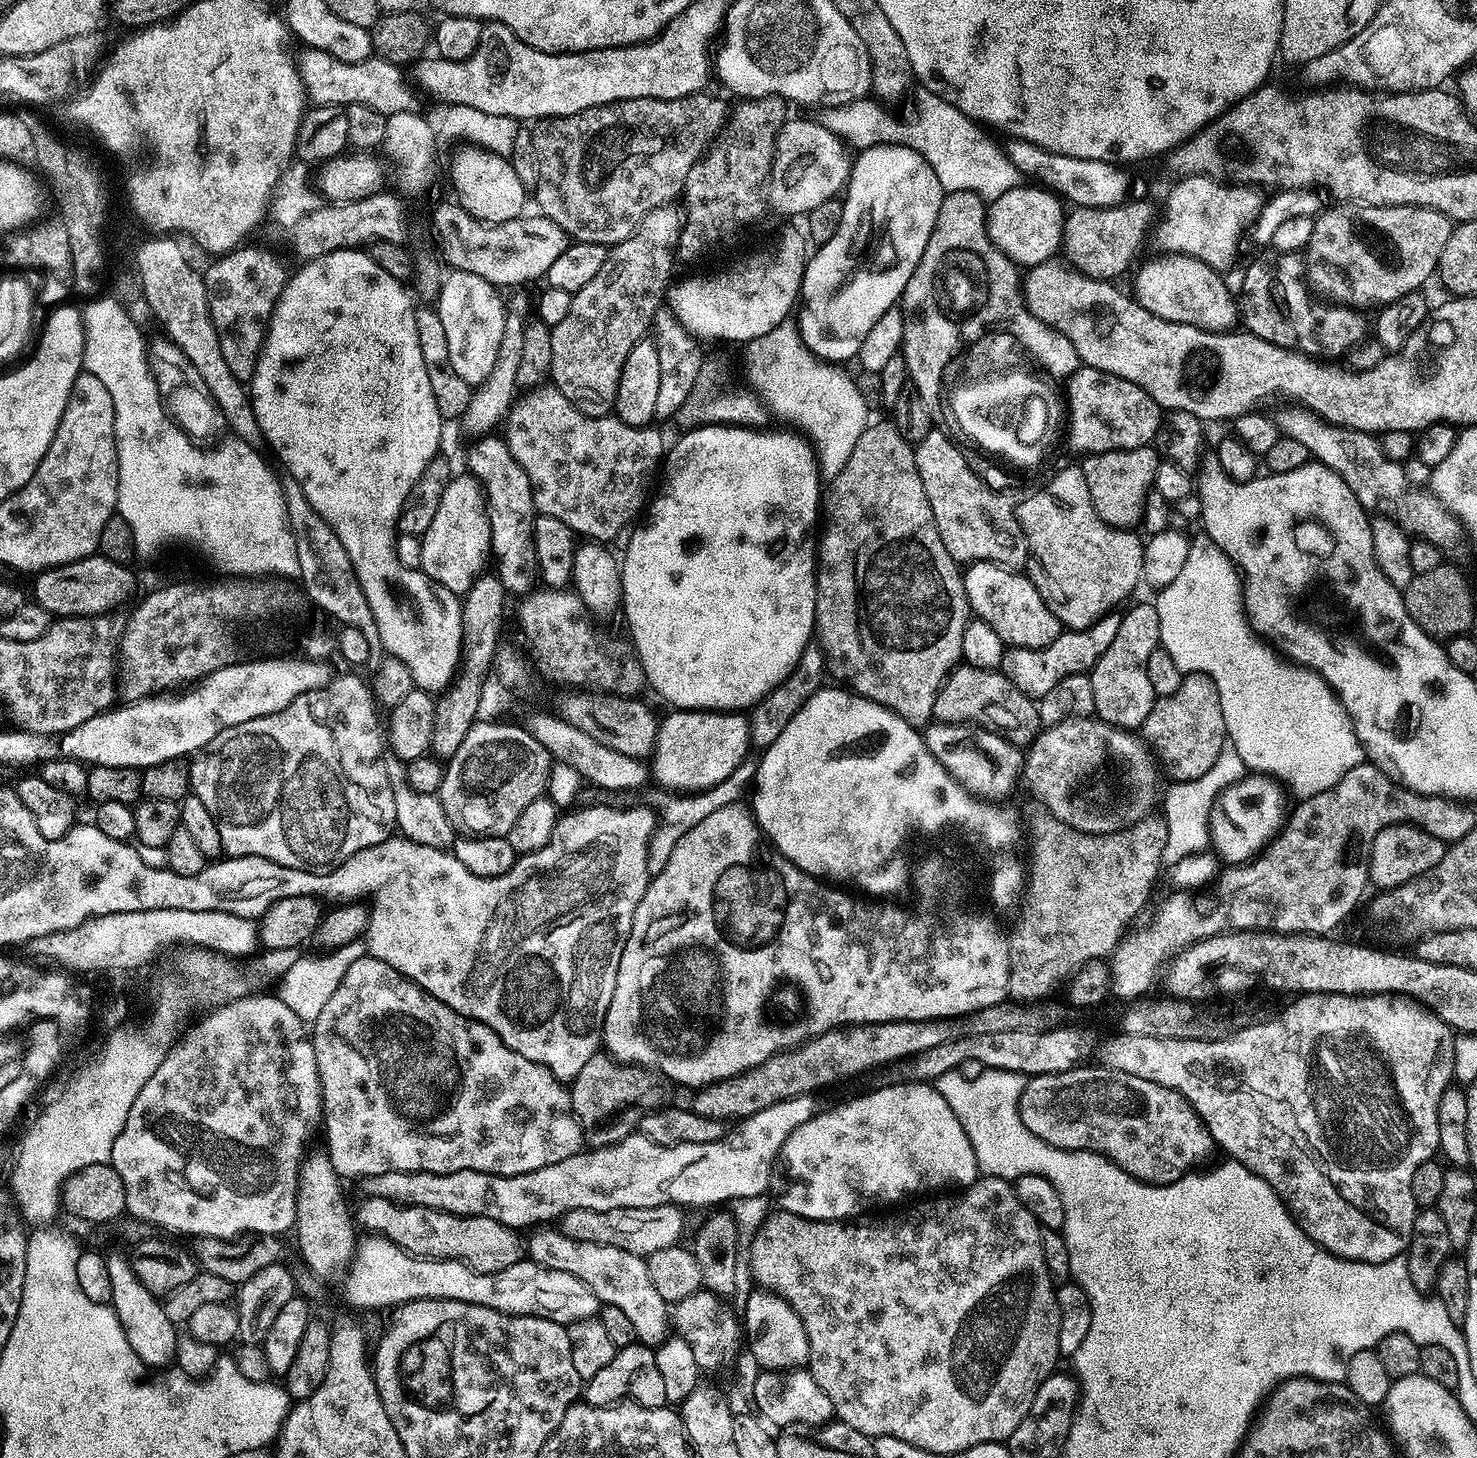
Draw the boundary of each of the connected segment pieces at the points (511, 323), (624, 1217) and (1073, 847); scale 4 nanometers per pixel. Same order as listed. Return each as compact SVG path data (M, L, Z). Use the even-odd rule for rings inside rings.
M524 290L513 291L507 297L504 310L504 325L502 326L502 346L498 346L498 362L494 362L494 370L490 372L490 378L483 383L475 385L470 406L466 406L462 417L472 431L478 434L491 431L496 423L503 421L512 409L514 401L518 396L516 379L518 378L518 366L522 363L522 345L526 342L526 329L529 326L530 296ZM529 312L529 316L528 316ZM525 319L525 320L524 320Z
M678 1204L619 1208L618 1210L572 1210L561 1216L558 1227L565 1236L578 1242L594 1242L598 1246L618 1246L635 1256L647 1258L658 1250L677 1247L684 1232L685 1209Z
M1051 818L1043 819L1032 828L1032 901L1028 904L1024 925L1010 940L1008 1000L1027 1006L1036 1006L1052 998L1080 968L1092 960L1104 960L1112 956L1128 932L1128 923L1143 910L1144 903L1152 896L1156 875L1164 864L1162 850L1167 840L1165 820L1161 823L1151 821L1151 824L1140 824L1140 827L1133 829L1132 834L1104 840L1094 833L1082 833L1069 825L1057 824Z

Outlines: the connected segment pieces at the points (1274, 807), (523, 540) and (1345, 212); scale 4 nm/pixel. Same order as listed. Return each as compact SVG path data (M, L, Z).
M1248 774L1240 784L1230 788L1219 801L1218 807L1211 819L1211 847L1215 855L1221 859L1228 858L1231 865L1239 866L1260 855L1262 849L1271 842L1273 836L1280 831L1286 819L1286 807L1284 808L1283 791L1278 792L1279 787L1267 777L1259 774Z
M484 434L474 439L476 441L468 452L467 471L475 476L483 489L484 508L488 511L492 535L490 552L493 557L496 555L495 575L499 576L509 593L522 594L538 580L536 551L532 549L532 522L538 513L532 497L532 483L530 478L526 478L526 470L518 466L507 443L494 435Z
M1418 205L1332 207L1336 208L1328 208L1315 217L1310 245L1310 280L1317 289L1320 287L1325 292L1325 297L1350 308L1368 310L1371 304L1383 306L1411 292L1419 292L1431 276L1433 279L1454 227L1446 214Z

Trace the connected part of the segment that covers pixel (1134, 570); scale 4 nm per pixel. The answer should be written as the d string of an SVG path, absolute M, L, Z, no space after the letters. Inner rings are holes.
M1078 466L1072 468L1064 468L1052 481L1048 484L1048 492L1036 492L1033 496L1022 499L1016 506L1016 517L1024 531L1024 537L1028 543L1028 555L1030 557L1026 565L1026 575L1032 579L1034 586L1042 594L1042 602L1046 602L1046 606L1050 606L1050 610L1059 618L1061 625L1065 629L1075 630L1077 628L1088 628L1094 622L1101 620L1104 615L1110 611L1119 609L1120 603L1131 594L1142 580L1142 562L1144 561L1145 541L1139 540L1135 535L1135 531L1127 528L1115 528L1106 522L1102 522L1102 518L1098 518L1098 510L1094 510L1094 502L1090 502L1090 490L1086 487L1086 474L1082 474L1082 470Z

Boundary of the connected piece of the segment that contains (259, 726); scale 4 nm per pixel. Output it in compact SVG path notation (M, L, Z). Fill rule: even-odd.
M348 672L352 674L342 674L340 676L335 675L331 677L328 683L323 687L318 687L318 689L310 690L304 694L298 694L294 698L293 702L290 703L290 706L286 706L284 710L279 711L276 714L269 714L262 718L251 718L248 722L242 722L241 725L230 726L227 730L222 730L217 737L212 738L206 746L202 747L197 751L189 761L189 770L190 770L190 787L191 793L200 798L203 803L205 803L206 810L209 811L210 816L214 818L216 833L219 836L219 842L221 846L221 851L227 856L257 856L258 858L266 858L270 862L278 862L278 866L290 866L291 868L307 868L309 870L331 870L337 868L338 865L344 864L346 858L350 858L354 854L358 854L358 850L366 850L372 845L381 844L386 839L389 839L396 828L396 805L394 803L394 794L392 794L392 788L390 782L388 781L386 769L384 764L381 761L381 758L384 753L384 744L382 741L382 728L378 726L378 718L376 716L376 709L374 703L374 696L371 691L371 687L367 684L367 681L364 681L354 675L357 673Z

